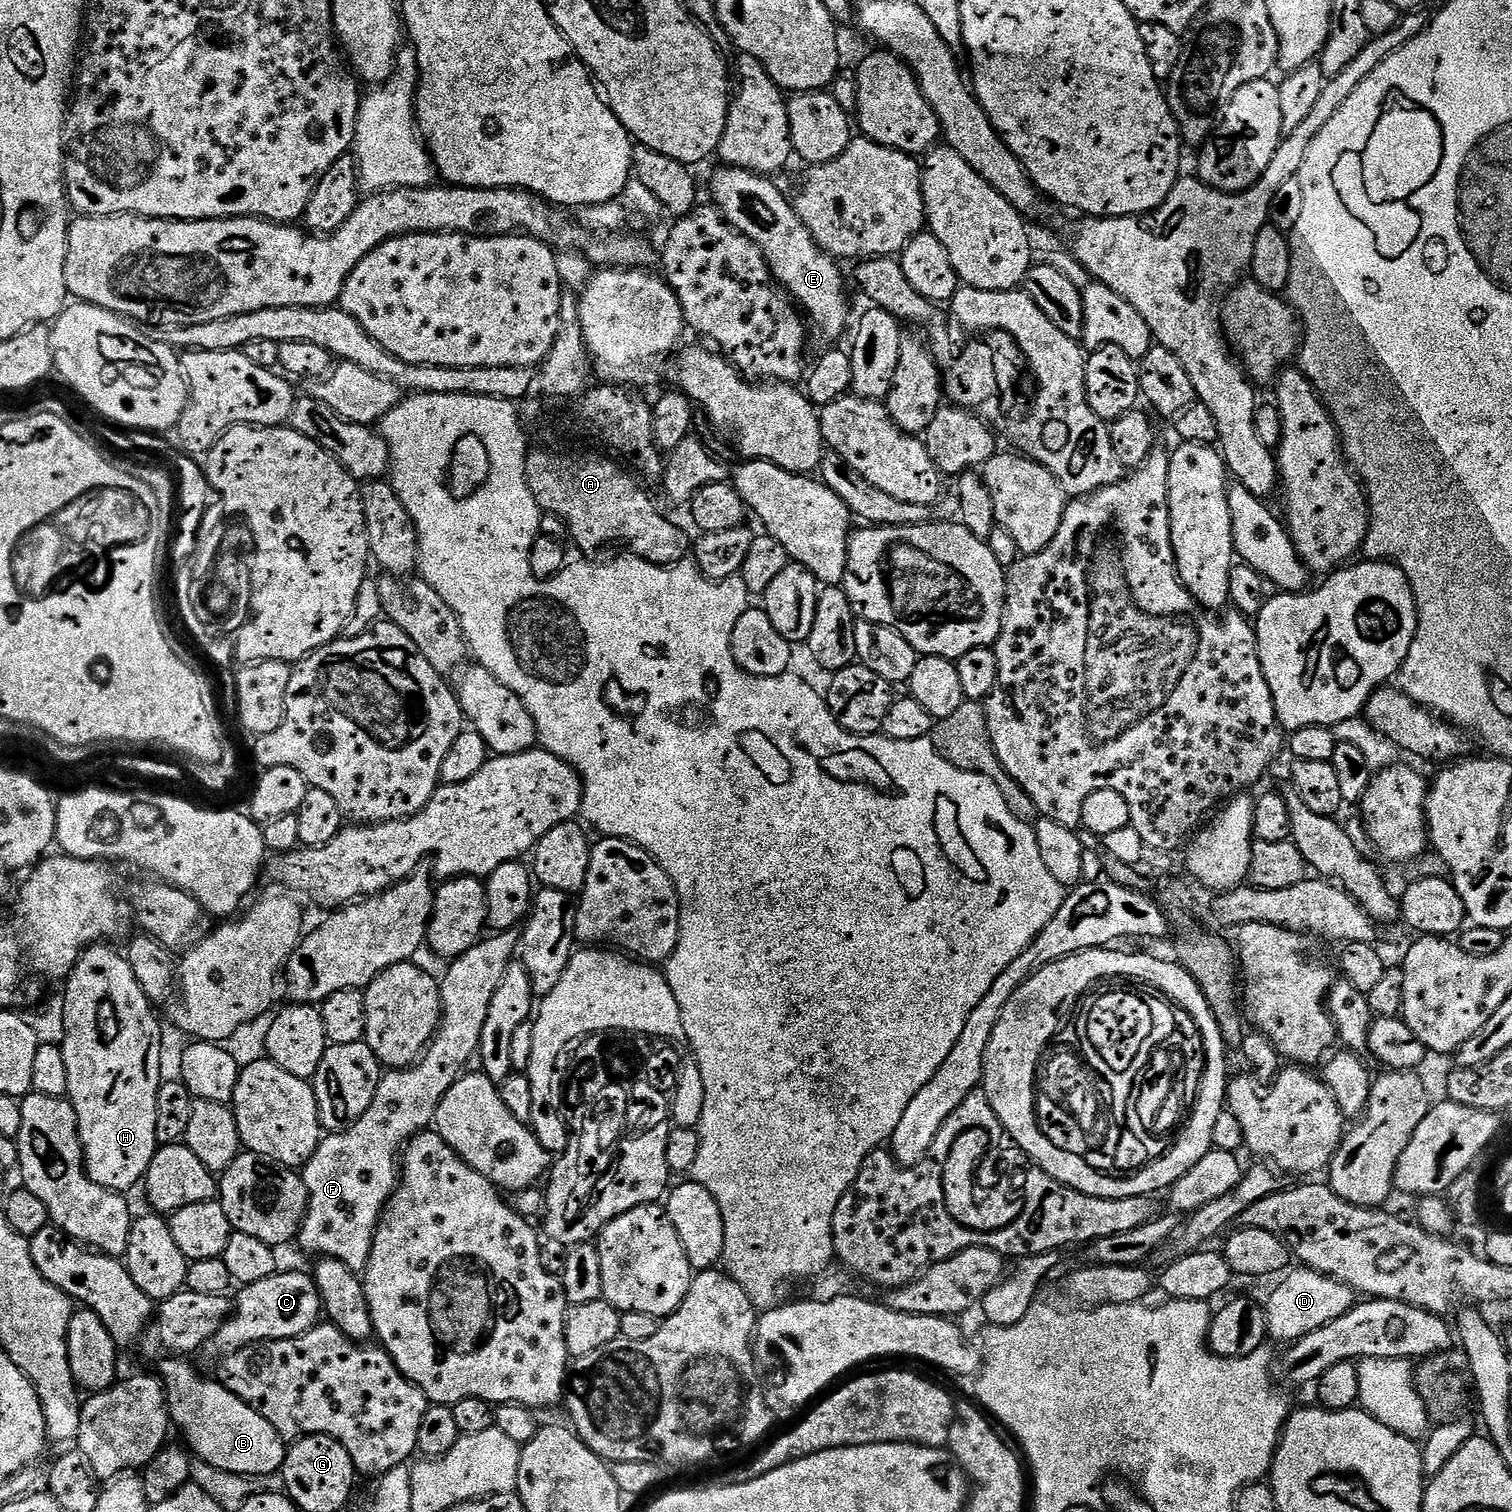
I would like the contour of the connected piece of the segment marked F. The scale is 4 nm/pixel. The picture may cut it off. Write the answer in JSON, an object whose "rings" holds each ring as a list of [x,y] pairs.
{"rings":[[[508,929],[493,937],[495,939],[490,936],[481,939],[447,967],[440,982],[442,1019],[439,1030],[419,1062],[411,1068],[387,1071],[381,1077],[374,1101],[362,1118],[344,1132],[327,1133],[321,1139],[318,1150],[314,1150],[314,1154],[304,1165],[302,1175],[308,1191],[308,1213],[305,1214],[304,1225],[300,1228],[298,1244],[306,1251],[313,1252],[313,1257],[346,1262],[346,1266],[350,1266],[350,1270],[358,1274],[367,1268],[376,1227],[380,1225],[380,1217],[388,1201],[392,1199],[396,1185],[402,1179],[402,1153],[408,1141],[433,1125],[437,1106],[442,1098],[449,1092],[450,1086],[463,1075],[467,1069],[466,1064],[477,1055],[490,1001],[519,949],[520,934],[517,929]]]}

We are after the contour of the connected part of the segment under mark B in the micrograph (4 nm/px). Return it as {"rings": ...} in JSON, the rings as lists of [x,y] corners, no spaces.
{"rings":[[[164,1358],[160,1364],[160,1369],[158,1369],[158,1375],[161,1380],[164,1381],[164,1391],[168,1394],[168,1414],[173,1425],[176,1424],[180,1427],[180,1432],[182,1435],[188,1439],[187,1447],[191,1449],[194,1453],[195,1459],[204,1460],[209,1463],[210,1466],[217,1467],[218,1470],[229,1471],[230,1474],[244,1475],[251,1477],[259,1476],[275,1476],[279,1473],[280,1467],[284,1464],[284,1454],[286,1451],[286,1441],[280,1437],[278,1430],[274,1430],[274,1426],[270,1426],[270,1422],[266,1422],[266,1418],[262,1418],[262,1414],[258,1414],[258,1410],[254,1410],[246,1402],[242,1402],[242,1398],[235,1396],[232,1391],[225,1386],[225,1384],[220,1383],[219,1379],[212,1378],[212,1380],[207,1380],[206,1377],[200,1376],[200,1372],[192,1364],[187,1364],[187,1359],[184,1358]]]}

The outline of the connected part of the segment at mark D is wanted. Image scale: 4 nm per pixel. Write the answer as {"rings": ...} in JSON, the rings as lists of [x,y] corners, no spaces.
{"rings":[[[1303,1266],[1294,1268],[1269,1294],[1268,1300],[1266,1299],[1268,1334],[1273,1341],[1275,1339],[1288,1340],[1287,1342],[1298,1341],[1306,1334],[1334,1322],[1334,1318],[1342,1318],[1342,1314],[1349,1312],[1358,1302],[1357,1292],[1340,1280],[1334,1279],[1333,1276],[1328,1276],[1324,1272],[1315,1272],[1313,1268]]]}

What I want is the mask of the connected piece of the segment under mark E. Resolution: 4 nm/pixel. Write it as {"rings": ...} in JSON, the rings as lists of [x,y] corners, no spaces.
{"rings":[[[725,167],[723,171],[724,172],[716,172],[712,176],[712,196],[714,199],[716,199],[713,200],[715,207],[719,208],[720,212],[724,215],[725,220],[727,220],[737,232],[740,232],[746,238],[753,240],[753,242],[755,242],[758,246],[758,250],[762,250],[764,260],[766,263],[768,263],[768,271],[772,273],[773,281],[775,281],[779,287],[783,288],[784,291],[792,297],[793,301],[795,301],[795,303],[799,305],[801,309],[803,309],[803,311],[806,313],[807,319],[811,321],[811,323],[812,320],[814,323],[816,323],[817,330],[820,331],[824,336],[842,335],[844,332],[844,327],[846,327],[848,324],[848,296],[846,293],[844,293],[844,276],[842,273],[840,273],[841,265],[837,263],[833,257],[829,256],[827,252],[822,251],[822,249],[814,242],[814,238],[810,234],[810,230],[806,230],[806,226],[802,222],[802,218],[798,218],[793,201],[789,199],[789,197],[787,200],[787,198],[780,193],[779,186],[776,184],[771,184],[771,182],[768,181],[771,179],[769,179],[767,175],[761,174],[759,172],[747,172],[744,168]]]}

